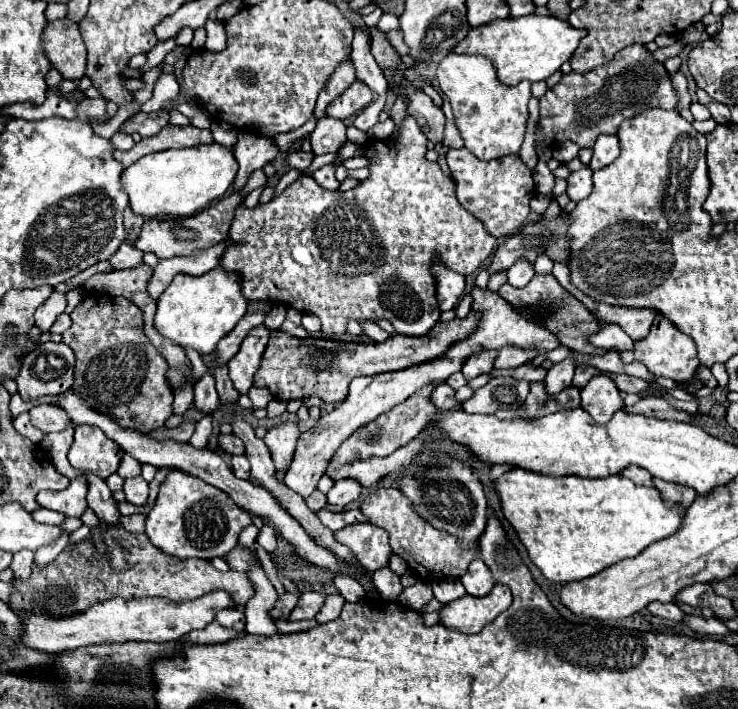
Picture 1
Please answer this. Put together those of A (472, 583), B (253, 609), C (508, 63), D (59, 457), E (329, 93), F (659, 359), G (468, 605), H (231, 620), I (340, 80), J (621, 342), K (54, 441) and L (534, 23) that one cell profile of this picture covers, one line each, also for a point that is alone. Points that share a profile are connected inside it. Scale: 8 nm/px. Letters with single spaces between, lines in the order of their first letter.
A
B
C L
D K
E I
F
G
H
J

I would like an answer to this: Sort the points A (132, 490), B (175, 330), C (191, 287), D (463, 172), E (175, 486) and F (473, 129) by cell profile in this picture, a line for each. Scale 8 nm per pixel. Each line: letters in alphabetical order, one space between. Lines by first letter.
A
B C
D
E
F

